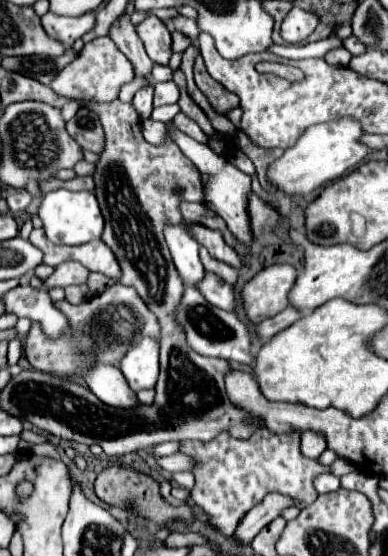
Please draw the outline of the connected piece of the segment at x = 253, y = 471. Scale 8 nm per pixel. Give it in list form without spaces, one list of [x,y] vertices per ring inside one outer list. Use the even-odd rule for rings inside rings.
[[[259,430],[249,440],[235,440],[229,434],[219,434],[211,442],[183,440],[179,442],[179,452],[187,454],[195,466],[195,486],[191,490],[191,502],[201,506],[209,516],[209,524],[229,538],[243,512],[259,504],[267,494],[277,492],[297,500],[297,508],[303,510],[315,502],[319,496],[313,480],[319,474],[331,472],[331,468],[321,466],[317,460],[301,454],[301,432],[275,434],[271,430]]]

